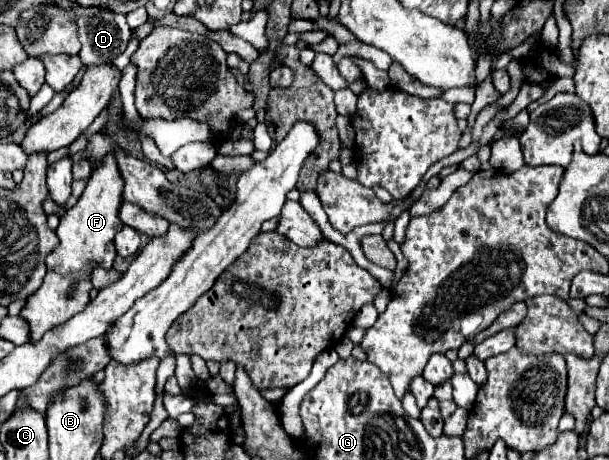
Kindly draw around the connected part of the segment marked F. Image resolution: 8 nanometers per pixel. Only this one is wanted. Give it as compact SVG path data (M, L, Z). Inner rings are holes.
M109 152L103 162L93 168L93 174L87 180L87 188L83 190L81 198L61 216L61 222L55 230L59 246L47 258L47 274L43 278L41 288L29 296L27 306L21 312L21 316L31 326L31 338L41 338L41 334L53 330L53 326L65 324L73 314L81 312L89 304L89 292L93 288L89 282L91 268L109 268L115 260L113 236L123 226L119 218L119 210L123 204L123 188L125 180L121 178L115 152Z

